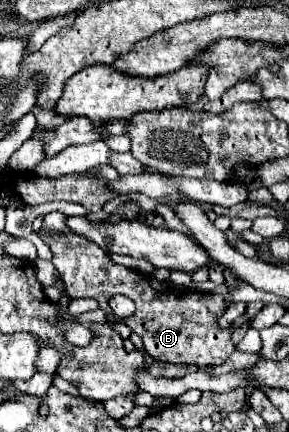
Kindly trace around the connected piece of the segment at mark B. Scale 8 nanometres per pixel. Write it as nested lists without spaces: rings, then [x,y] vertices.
[[[64,213],[44,215],[40,237],[50,247],[52,263],[62,275],[66,293],[70,297],[92,297],[108,315],[108,299],[116,293],[122,293],[136,303],[134,315],[121,321],[142,337],[148,355],[154,355],[156,359],[168,363],[196,365],[222,365],[226,357],[232,355],[232,333],[234,329],[244,327],[248,323],[248,317],[242,315],[240,319],[236,319],[234,325],[220,327],[218,317],[224,315],[226,309],[226,301],[222,295],[202,293],[190,287],[178,287],[170,281],[158,281],[154,275],[132,271],[112,263],[106,251],[102,251],[96,243],[90,243],[90,239],[82,235],[70,235],[70,231],[66,231]]]

